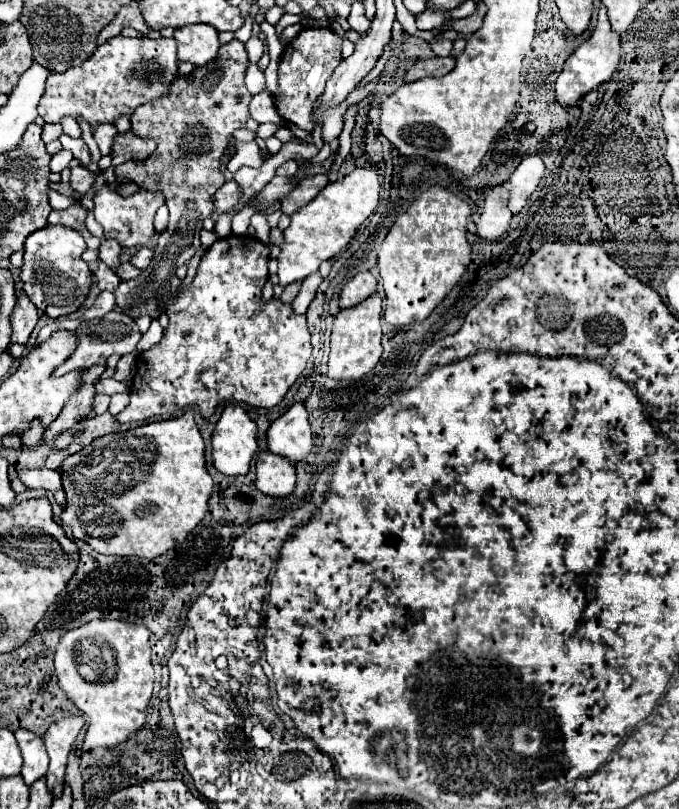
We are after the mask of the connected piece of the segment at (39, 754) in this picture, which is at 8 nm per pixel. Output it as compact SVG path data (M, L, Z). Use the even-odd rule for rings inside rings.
M18 729L14 735L16 735L18 747L24 757L20 775L24 777L26 785L32 785L40 777L44 777L46 769L48 769L48 755L44 749L44 741L42 741L42 737L38 737L30 731L24 731L24 729Z

